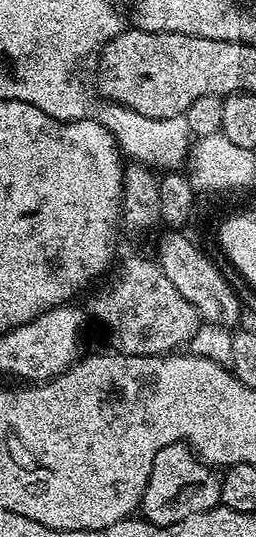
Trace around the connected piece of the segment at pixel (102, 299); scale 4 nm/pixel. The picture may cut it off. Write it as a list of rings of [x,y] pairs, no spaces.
[[[152,258],[125,259],[119,263],[108,272],[87,306],[88,314],[105,326],[113,346],[110,348],[122,355],[164,355],[188,344],[203,326],[195,305],[167,281],[167,273]]]

